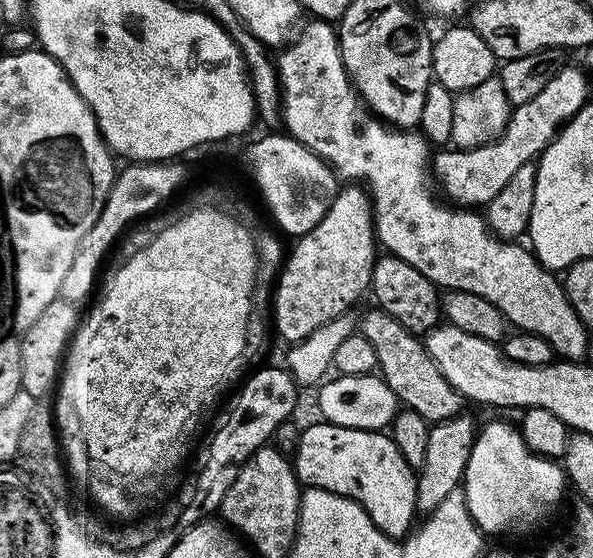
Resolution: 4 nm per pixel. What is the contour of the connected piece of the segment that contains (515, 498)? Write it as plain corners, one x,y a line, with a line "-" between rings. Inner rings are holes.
508,422
481,425
472,445
462,489
470,516
485,535
524,530
540,522
560,502
566,488
564,467
559,461
535,454
519,429

